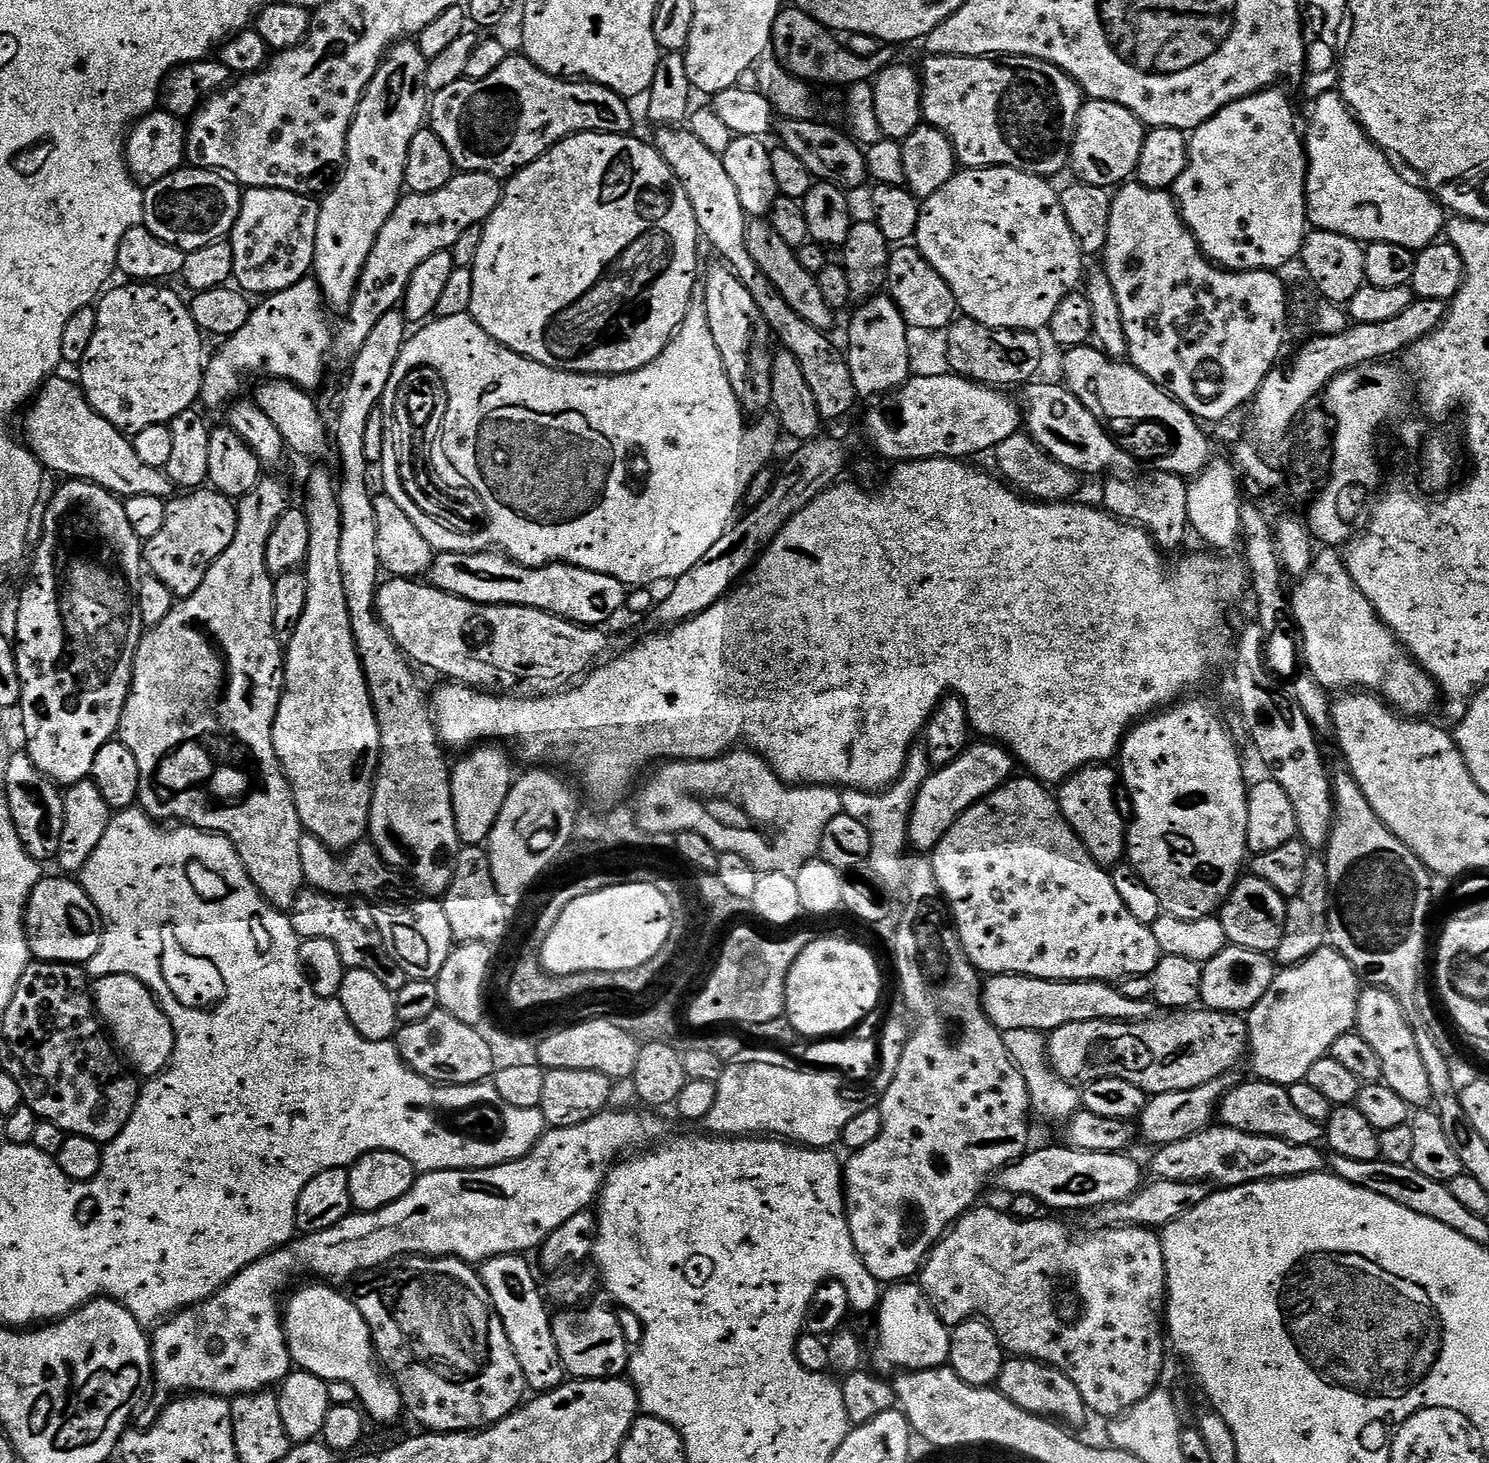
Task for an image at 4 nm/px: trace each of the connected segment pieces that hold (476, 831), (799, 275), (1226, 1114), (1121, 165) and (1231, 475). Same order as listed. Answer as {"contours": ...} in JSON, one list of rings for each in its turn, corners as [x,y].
{"contours":[[[[492,742],[473,747],[467,754],[461,755],[464,757],[457,764],[455,761],[451,769],[450,794],[454,806],[454,826],[458,830],[461,845],[483,845],[490,830],[494,830],[494,822],[498,822],[498,814],[502,814],[502,802],[506,802],[506,796],[512,789],[514,771],[511,758],[500,748],[503,747]]],[[[756,218],[749,223],[746,230],[746,246],[750,258],[754,258],[762,274],[766,274],[766,278],[774,282],[774,286],[780,291],[782,298],[789,302],[791,309],[816,329],[823,332],[830,331],[836,314],[822,298],[822,290],[818,286],[816,277],[811,276],[802,266],[797,249],[786,246],[786,242],[782,242],[782,237],[775,232],[767,219]]],[[[1255,1078],[1249,1081],[1249,1084],[1237,1083],[1224,1093],[1224,1098],[1218,1105],[1218,1120],[1223,1127],[1242,1130],[1246,1134],[1282,1138],[1291,1144],[1321,1143],[1321,1124],[1310,1122],[1310,1118],[1302,1118],[1302,1114],[1298,1114],[1294,1102],[1290,1102],[1287,1087],[1267,1084],[1265,1080]]],[[[1088,100],[1080,111],[1076,136],[1072,139],[1071,171],[1080,175],[1077,176],[1079,183],[1115,189],[1135,173],[1145,135],[1146,126],[1134,113],[1126,110],[1126,106],[1105,100]]],[[[1209,459],[1200,475],[1188,480],[1186,494],[1186,514],[1188,527],[1193,533],[1197,532],[1205,540],[1207,547],[1212,550],[1228,550],[1224,548],[1237,547],[1241,539],[1240,533],[1240,480],[1233,461]]]]}

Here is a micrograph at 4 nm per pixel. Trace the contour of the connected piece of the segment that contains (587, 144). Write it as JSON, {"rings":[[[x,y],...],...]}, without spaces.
{"rings":[[[578,132],[575,136],[568,136],[565,140],[559,140],[553,148],[548,149],[534,162],[530,162],[525,168],[517,170],[507,183],[503,185],[498,206],[488,216],[488,219],[484,221],[482,227],[484,233],[482,234],[482,242],[478,245],[478,258],[474,258],[471,266],[472,277],[474,278],[474,298],[470,309],[472,319],[478,322],[478,326],[482,326],[482,330],[486,330],[486,334],[490,334],[490,338],[494,338],[504,348],[517,352],[520,356],[525,356],[527,360],[533,360],[542,366],[550,366],[563,372],[581,372],[587,376],[617,376],[618,374],[633,372],[634,370],[642,370],[647,364],[654,362],[654,358],[658,358],[662,354],[662,350],[666,350],[668,343],[676,337],[676,331],[682,326],[682,322],[688,313],[688,307],[692,305],[692,293],[697,291],[698,288],[696,267],[700,264],[699,252],[700,244],[702,245],[702,237],[698,222],[694,218],[694,206],[690,206],[690,198],[686,198],[686,190],[678,182],[678,178],[672,173],[670,166],[660,157],[659,150],[649,141],[647,144],[646,141],[639,140],[636,134]]]}

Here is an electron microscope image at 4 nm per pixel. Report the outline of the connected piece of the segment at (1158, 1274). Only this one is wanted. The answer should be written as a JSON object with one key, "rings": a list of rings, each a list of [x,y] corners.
{"rings":[[[973,1207],[964,1213],[944,1239],[932,1249],[924,1267],[918,1273],[918,1284],[923,1289],[928,1300],[932,1303],[933,1310],[940,1316],[942,1322],[949,1326],[973,1318],[988,1321],[996,1332],[996,1337],[1007,1353],[1018,1358],[1039,1360],[1049,1364],[1066,1374],[1074,1386],[1082,1394],[1085,1407],[1105,1418],[1121,1417],[1127,1410],[1138,1404],[1159,1385],[1159,1378],[1164,1368],[1164,1358],[1168,1346],[1164,1329],[1163,1312],[1166,1308],[1166,1293],[1168,1290],[1168,1271],[1164,1265],[1164,1251],[1160,1236],[1150,1228],[1101,1228],[1096,1232],[1083,1232],[1080,1228],[1068,1229],[1060,1220],[1017,1220],[1007,1211],[999,1212],[996,1208]]]}

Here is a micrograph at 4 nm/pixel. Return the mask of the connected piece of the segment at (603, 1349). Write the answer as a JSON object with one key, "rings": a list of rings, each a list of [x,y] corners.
{"rings":[[[607,1299],[585,1303],[581,1312],[556,1312],[552,1317],[554,1342],[558,1342],[558,1354],[564,1363],[564,1371],[569,1377],[578,1380],[614,1380],[623,1377],[630,1368],[630,1347],[624,1324],[616,1317],[613,1305]]]}

